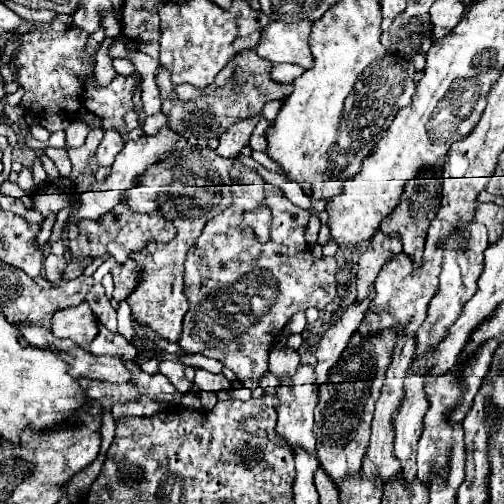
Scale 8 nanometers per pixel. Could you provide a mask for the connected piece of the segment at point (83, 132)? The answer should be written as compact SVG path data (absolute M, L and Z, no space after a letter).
M74 120L68 124L66 128L66 148L80 148L84 142L86 142L86 136L88 136L88 128L86 124Z

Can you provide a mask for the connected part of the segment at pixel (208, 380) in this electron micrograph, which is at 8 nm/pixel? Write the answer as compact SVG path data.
M196 368L196 378L194 384L206 392L218 392L218 390L230 390L232 384L224 374L212 374L204 368Z

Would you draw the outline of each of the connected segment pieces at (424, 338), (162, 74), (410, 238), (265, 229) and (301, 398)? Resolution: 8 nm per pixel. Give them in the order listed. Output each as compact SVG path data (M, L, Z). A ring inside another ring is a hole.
M470 222L468 232L464 232L464 238L470 242L466 252L458 252L456 244L458 244L458 234L452 234L446 242L444 242L444 260L442 260L442 274L440 274L440 284L436 294L432 296L430 304L428 304L428 318L424 320L424 324L420 326L418 334L416 334L416 354L412 364L422 358L424 354L432 352L436 348L436 344L440 344L440 340L444 340L448 336L448 328L456 322L456 318L460 316L464 304L474 296L476 292L476 282L480 278L482 272L482 264L484 264L484 248L488 248L488 240L486 240L486 228Z
M244 50L236 56L236 70L234 70L234 84L228 82L224 88L216 90L214 94L196 98L194 102L182 102L176 92L174 84L170 82L168 70L160 64L158 74L156 74L156 84L160 88L160 98L162 98L162 114L168 118L168 126L180 134L192 134L192 136L220 136L224 134L234 122L240 122L244 118L256 116L268 100L284 100L290 92L292 86L276 84L270 78L270 62L262 60L256 56L254 50Z
M442 178L408 180L408 184L404 186L400 204L394 208L392 216L388 220L384 220L380 226L380 230L386 236L398 236L404 242L404 252L408 252L408 256L412 256L414 260L420 260L420 256L424 252L424 240L426 240L428 226L436 216L436 208L440 208L440 184L442 184Z
M258 206L258 210L244 214L244 218L240 222L240 230L252 230L260 244L268 242L270 218L272 218L272 210L266 206Z
M300 364L294 376L280 378L278 400L280 400L280 406L276 408L276 412L278 412L278 426L276 426L278 436L286 438L288 446L292 450L302 448L308 454L316 456L316 440L312 436L312 428L314 428L314 408L318 404L318 396L316 396L316 382L314 382L312 366L302 366Z

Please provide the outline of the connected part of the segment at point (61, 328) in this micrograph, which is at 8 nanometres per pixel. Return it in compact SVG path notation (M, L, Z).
M88 302L56 312L52 316L52 334L56 338L68 338L78 346L88 346L98 334L98 320Z

